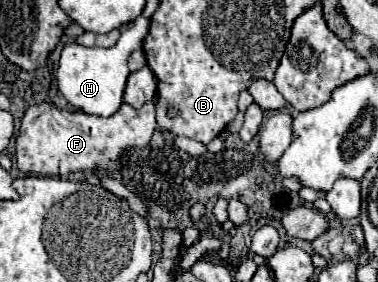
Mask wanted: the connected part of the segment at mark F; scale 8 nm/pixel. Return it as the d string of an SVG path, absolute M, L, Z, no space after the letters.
M127 103L111 117L87 115L83 111L61 111L55 105L33 105L25 111L21 133L17 137L17 167L25 173L69 175L83 169L113 171L113 165L127 147L147 147L155 131L155 107L145 103L135 109Z

